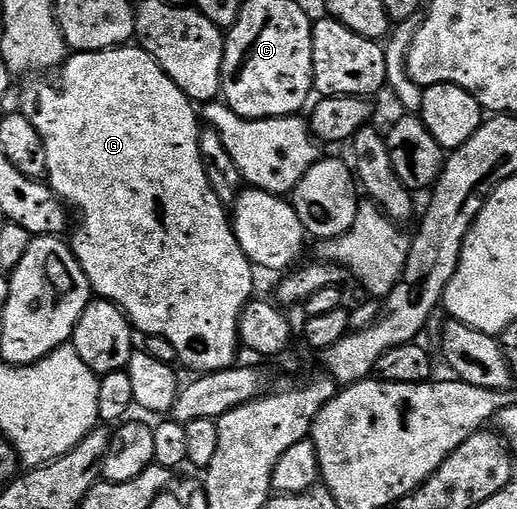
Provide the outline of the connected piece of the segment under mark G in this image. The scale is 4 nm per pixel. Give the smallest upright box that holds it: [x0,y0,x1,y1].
[21,44,256,372]

